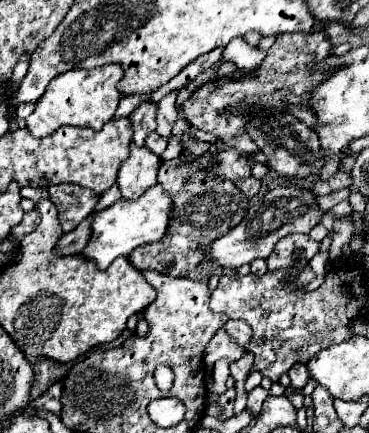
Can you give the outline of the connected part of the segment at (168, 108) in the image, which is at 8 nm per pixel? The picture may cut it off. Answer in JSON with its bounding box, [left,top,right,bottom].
[156,92,178,140]

